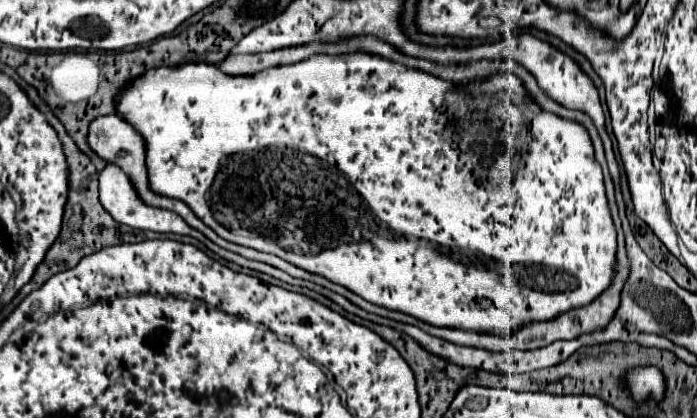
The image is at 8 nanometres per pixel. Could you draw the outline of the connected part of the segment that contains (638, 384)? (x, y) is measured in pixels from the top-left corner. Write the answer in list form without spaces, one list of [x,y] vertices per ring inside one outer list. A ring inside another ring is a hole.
[[[641,367],[641,369],[631,369],[627,375],[627,385],[633,391],[635,401],[643,401],[647,397],[653,399],[663,399],[665,393],[665,377],[657,367]]]

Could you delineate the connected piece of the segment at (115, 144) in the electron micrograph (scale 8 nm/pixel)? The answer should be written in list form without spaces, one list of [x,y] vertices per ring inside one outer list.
[[[101,115],[101,117],[93,119],[93,121],[89,123],[87,143],[89,143],[89,147],[91,147],[91,149],[93,149],[93,151],[95,151],[95,153],[105,161],[105,163],[113,163],[113,165],[125,169],[125,173],[129,173],[129,179],[133,181],[133,187],[137,187],[137,193],[141,193],[141,201],[145,201],[147,205],[157,205],[157,207],[161,207],[161,209],[169,209],[169,211],[177,213],[179,217],[185,217],[185,223],[187,223],[187,225],[193,225],[193,229],[201,231],[207,239],[211,239],[215,245],[219,245],[219,247],[223,247],[223,249],[229,249],[229,251],[233,251],[233,253],[237,253],[237,255],[241,255],[241,257],[247,257],[247,259],[261,261],[261,263],[267,263],[267,265],[271,265],[271,267],[277,267],[277,269],[289,273],[291,277],[297,277],[297,279],[305,279],[305,281],[313,281],[313,283],[315,283],[317,275],[307,273],[307,271],[303,271],[303,269],[297,269],[295,265],[291,265],[291,263],[287,263],[287,261],[283,261],[283,259],[279,259],[279,257],[275,257],[275,255],[259,253],[259,251],[255,251],[255,249],[241,247],[241,245],[235,245],[235,243],[229,243],[229,241],[221,239],[221,237],[219,237],[215,231],[211,231],[211,229],[209,229],[201,219],[197,219],[195,213],[193,213],[193,211],[191,211],[183,201],[155,195],[155,193],[149,189],[149,183],[147,183],[147,169],[145,169],[145,141],[143,141],[141,135],[139,135],[139,133],[137,133],[129,123],[125,123],[121,117],[117,117],[117,115]]]

